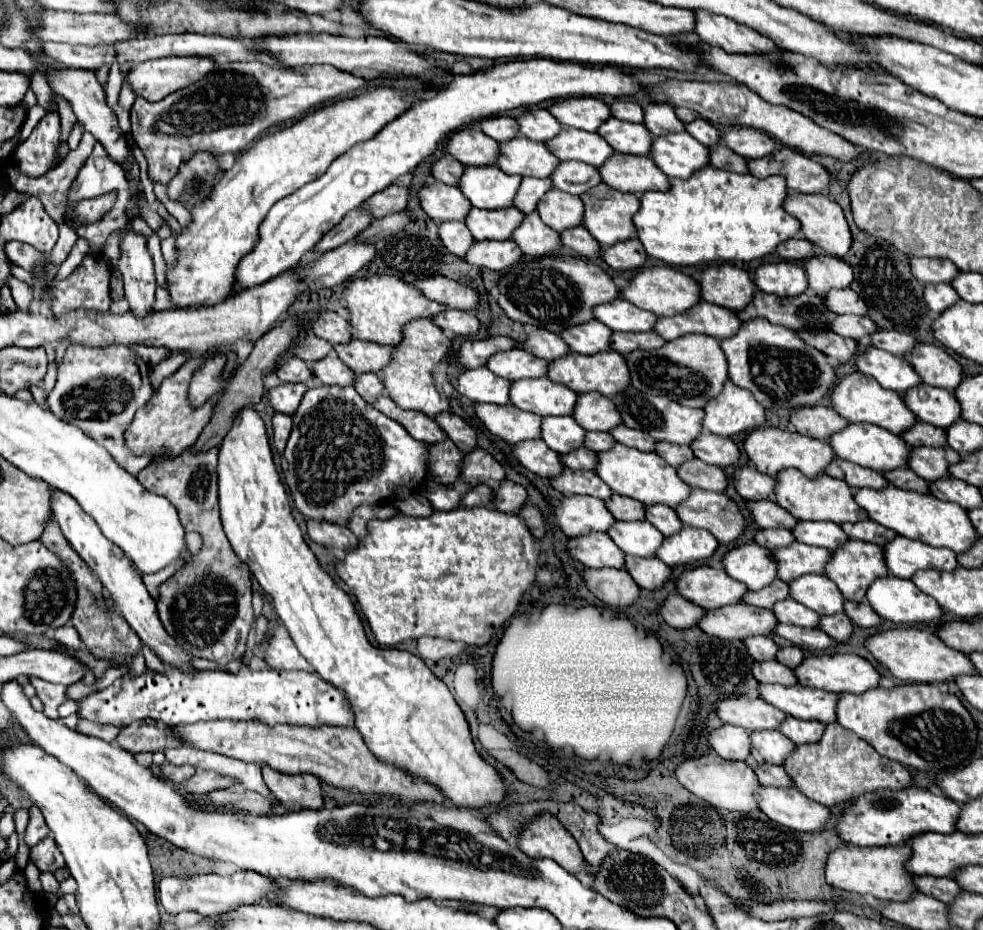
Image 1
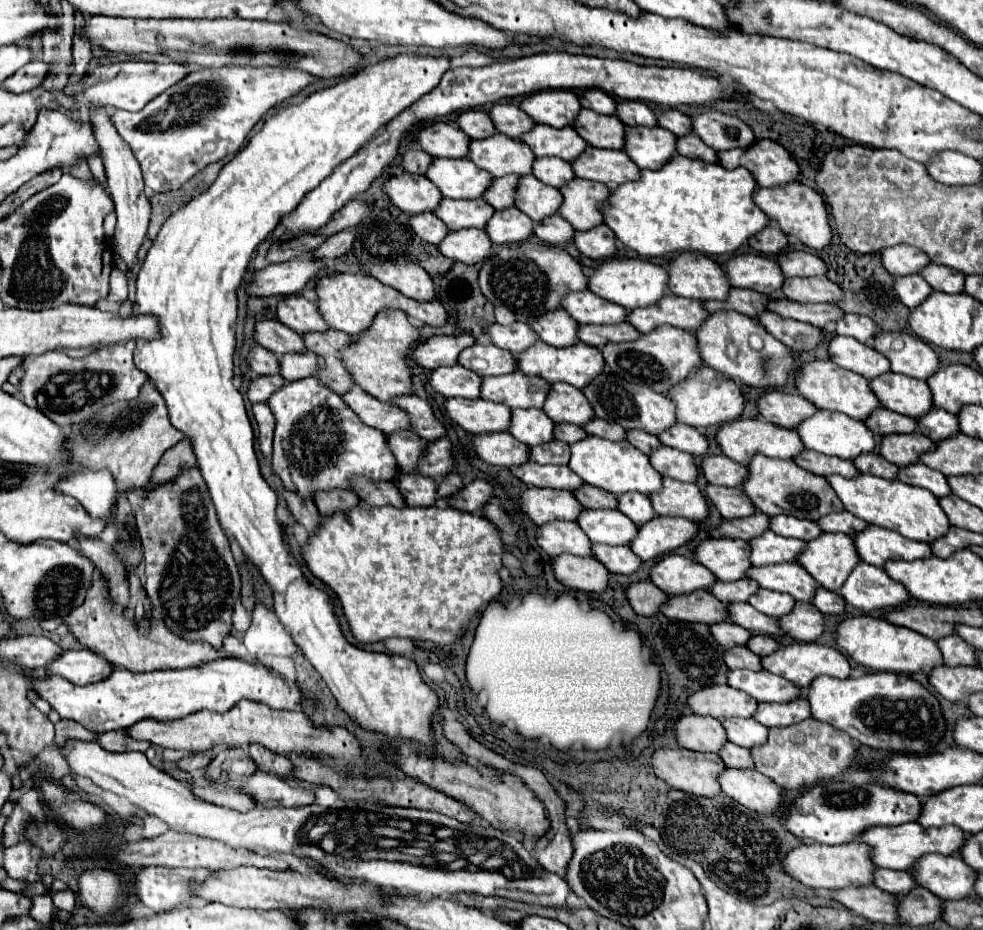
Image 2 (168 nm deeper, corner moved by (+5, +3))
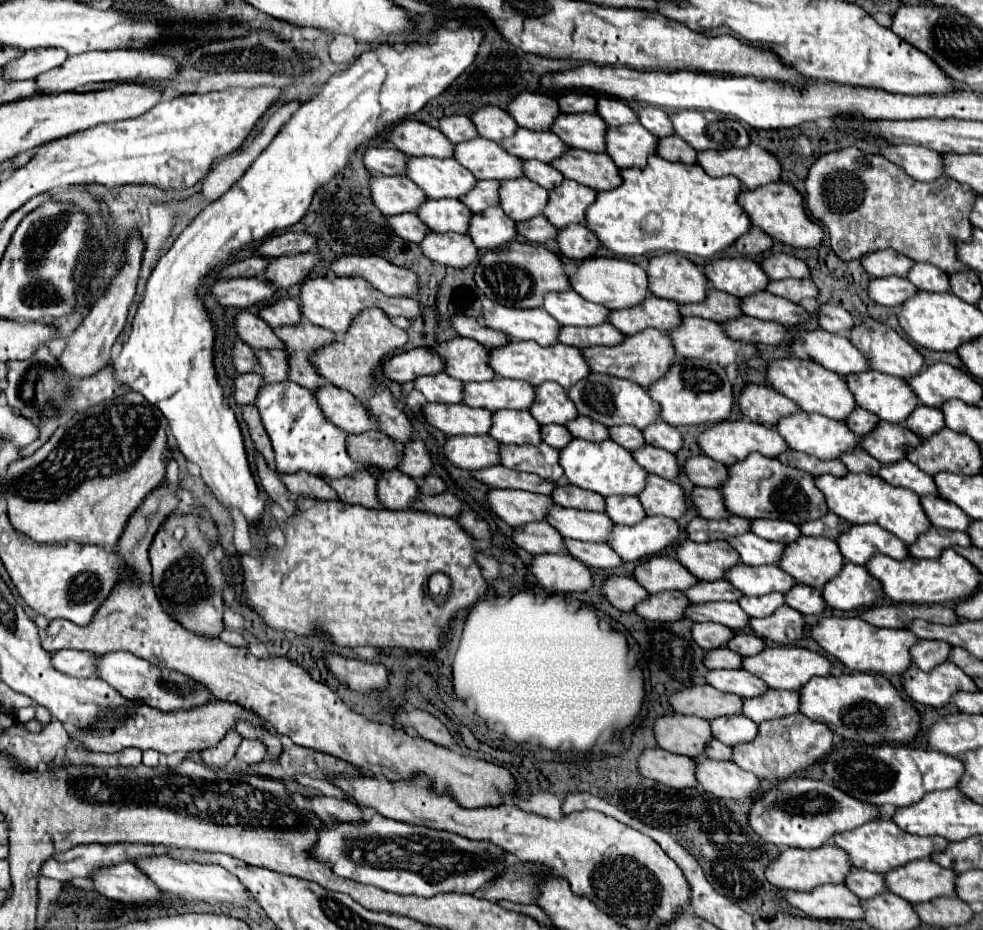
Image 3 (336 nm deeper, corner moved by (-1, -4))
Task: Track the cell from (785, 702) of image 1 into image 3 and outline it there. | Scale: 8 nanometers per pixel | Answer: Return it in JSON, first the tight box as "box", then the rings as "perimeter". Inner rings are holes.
{"box":[706,670,768,698],"perimeter":[[[710,670],[706,680],[722,692],[732,692],[742,698],[758,698],[768,690],[766,682],[754,678],[754,674],[746,670]]]}

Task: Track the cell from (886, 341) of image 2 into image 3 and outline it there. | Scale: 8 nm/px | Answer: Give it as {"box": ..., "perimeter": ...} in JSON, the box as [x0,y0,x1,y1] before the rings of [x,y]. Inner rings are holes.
{"box":[850,318,924,378],"perimeter":[[[866,318],[862,322],[858,322],[854,328],[852,328],[852,336],[850,340],[854,342],[854,346],[858,346],[858,350],[870,360],[870,368],[872,370],[878,370],[878,372],[884,372],[884,374],[892,374],[892,376],[898,376],[898,378],[912,378],[916,374],[922,372],[924,368],[924,356],[906,340],[902,338],[896,330],[872,320],[872,318]]]}

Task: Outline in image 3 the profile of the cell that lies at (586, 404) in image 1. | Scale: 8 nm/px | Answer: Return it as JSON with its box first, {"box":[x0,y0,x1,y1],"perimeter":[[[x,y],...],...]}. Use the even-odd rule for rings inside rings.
{"box":[530,382,578,424],"perimeter":[[[544,382],[536,386],[536,400],[530,408],[530,414],[546,424],[566,424],[578,416],[574,402],[570,402],[566,390],[554,382]]]}

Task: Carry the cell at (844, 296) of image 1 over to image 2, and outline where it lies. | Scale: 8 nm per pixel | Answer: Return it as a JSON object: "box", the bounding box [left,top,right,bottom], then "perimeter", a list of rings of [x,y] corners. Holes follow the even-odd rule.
{"box":[780,277,840,303],"perimeter":[[[786,277],[780,291],[786,299],[800,303],[836,303],[840,299],[840,287],[826,277]]]}

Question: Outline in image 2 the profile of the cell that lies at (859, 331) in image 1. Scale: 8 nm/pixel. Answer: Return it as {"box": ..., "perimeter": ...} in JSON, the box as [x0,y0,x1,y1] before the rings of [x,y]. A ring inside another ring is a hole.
{"box":[766,297,844,327],"perimeter":[[[784,297],[778,299],[770,299],[770,303],[766,303],[768,311],[778,313],[786,319],[796,319],[796,321],[804,321],[810,323],[814,327],[828,327],[830,323],[834,323],[836,319],[840,319],[840,315],[844,315],[844,311],[840,311],[836,305],[828,305],[828,303],[798,303],[798,301],[788,301]]]}

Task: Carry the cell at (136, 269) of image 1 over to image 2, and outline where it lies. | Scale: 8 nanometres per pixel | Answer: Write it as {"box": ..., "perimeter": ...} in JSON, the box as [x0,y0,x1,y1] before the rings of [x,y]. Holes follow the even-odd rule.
{"box":[90,111,150,277],"perimeter":[[[90,111],[92,123],[96,123],[96,139],[100,143],[100,149],[104,151],[104,167],[106,167],[106,183],[108,183],[108,193],[114,201],[116,213],[118,213],[118,223],[116,223],[116,239],[114,239],[114,253],[120,255],[128,267],[132,277],[138,275],[140,261],[136,259],[136,251],[142,245],[146,237],[146,229],[150,223],[150,201],[144,195],[144,181],[140,175],[140,167],[136,163],[136,157],[132,151],[128,151],[128,145],[116,135],[116,129],[108,123],[106,111]]]}

